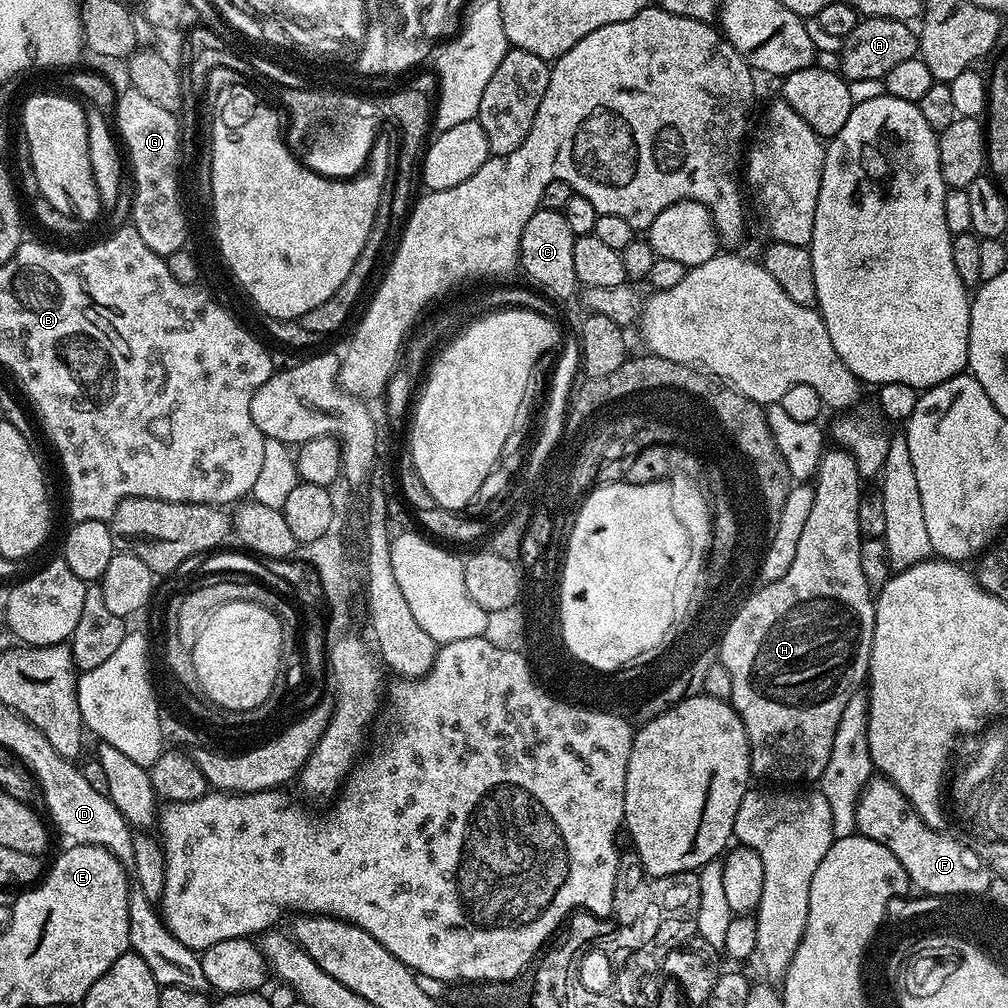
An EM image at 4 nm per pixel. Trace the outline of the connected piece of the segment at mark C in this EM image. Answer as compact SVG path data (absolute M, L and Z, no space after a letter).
M555 208L536 209L534 214L522 226L520 235L520 247L518 249L518 264L529 281L542 286L543 292L550 290L554 296L566 298L577 287L576 275L574 274L574 242L576 235L566 223L563 211Z

